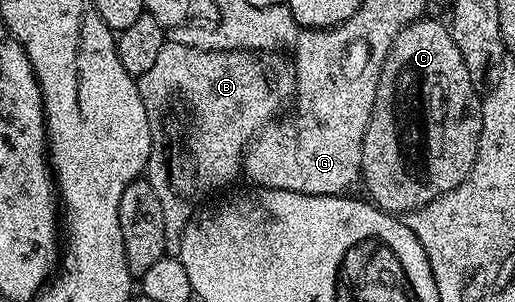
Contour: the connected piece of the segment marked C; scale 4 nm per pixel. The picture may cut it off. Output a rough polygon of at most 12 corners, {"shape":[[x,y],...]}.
{"shape":[[444,21],[397,34],[361,150],[392,214],[461,186],[483,102]]}

